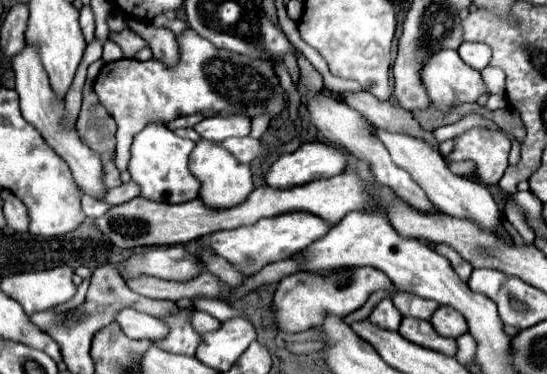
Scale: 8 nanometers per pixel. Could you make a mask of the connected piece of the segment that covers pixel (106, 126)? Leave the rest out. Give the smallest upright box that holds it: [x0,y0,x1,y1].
[77,82,121,188]

